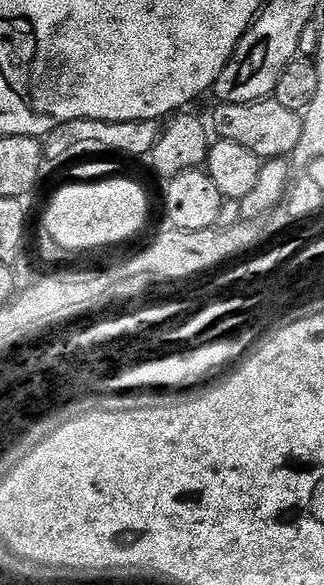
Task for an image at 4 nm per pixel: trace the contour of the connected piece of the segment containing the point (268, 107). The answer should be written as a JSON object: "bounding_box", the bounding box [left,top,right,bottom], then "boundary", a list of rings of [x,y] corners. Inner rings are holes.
{"bounding_box":[211,98,302,162],"boundary":[[[276,98],[256,100],[250,104],[218,103],[216,107],[213,112],[213,124],[211,120],[212,131],[220,139],[235,146],[243,146],[243,150],[255,154],[262,162],[292,157],[293,151],[299,146],[302,117],[279,106]]]}

